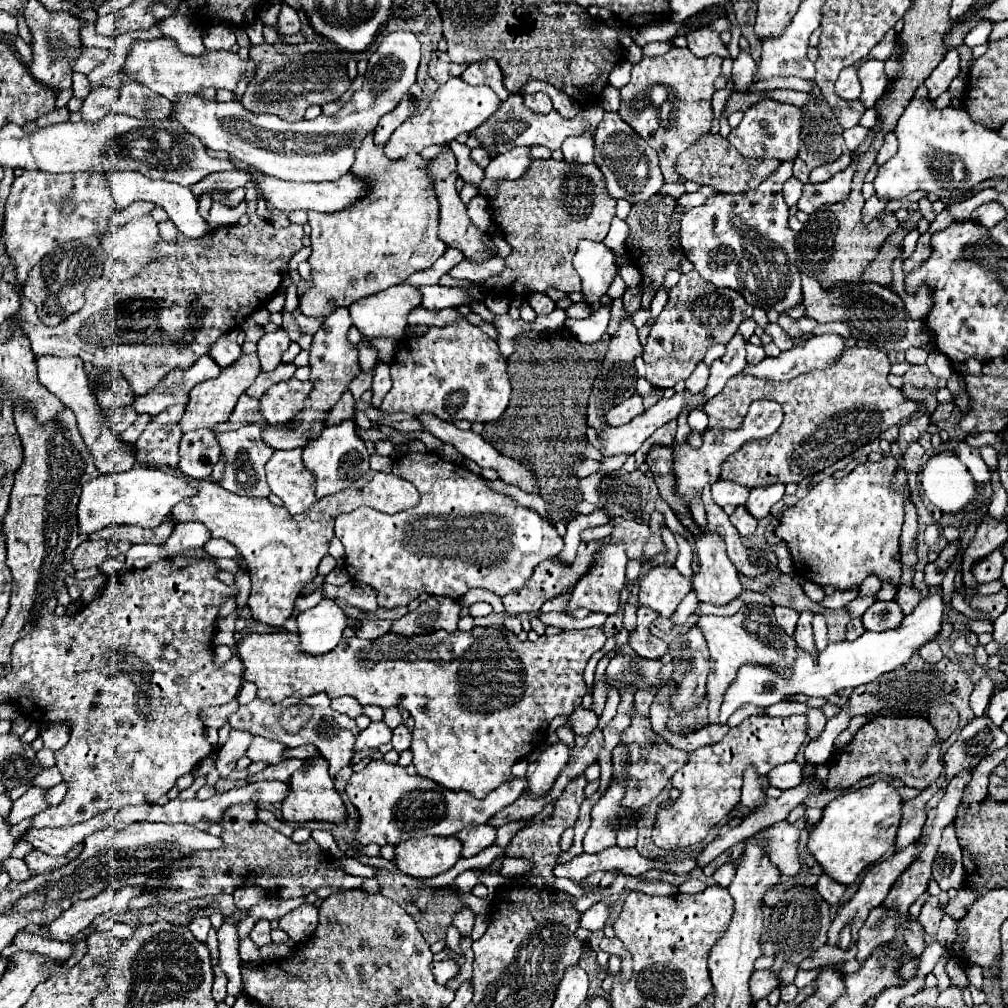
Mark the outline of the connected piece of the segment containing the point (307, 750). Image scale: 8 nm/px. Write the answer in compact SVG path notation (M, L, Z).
M299 746L299 748L285 750L285 758L311 758L317 754L319 754L319 750L315 746Z

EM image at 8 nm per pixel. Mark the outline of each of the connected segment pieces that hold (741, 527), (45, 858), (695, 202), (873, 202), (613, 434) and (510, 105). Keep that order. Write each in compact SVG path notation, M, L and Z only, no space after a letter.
M739 506L729 518L731 518L731 524L739 530L741 536L749 536L749 534L753 534L755 528L757 528L757 520L755 520L743 506Z
M75 846L75 850L69 850L69 854L63 854L63 856L49 856L49 854L43 854L39 850L33 850L27 854L25 862L33 870L33 874L41 874L45 870L55 870L55 868L71 862L73 858L79 856L79 852L81 852L79 846Z
M701 186L697 192L693 192L693 194L683 194L679 200L677 200L677 204L679 206L683 206L683 208L695 208L695 206L701 206L701 204L705 204L707 202L707 198L711 198L713 194L717 194L711 186Z
M871 196L863 206L863 222L871 222L883 208L885 208L885 202L877 196Z
M689 390L685 392L677 392L673 398L663 398L659 400L655 406L651 406L647 412L639 414L637 418L633 418L631 422L623 424L623 426L605 426L603 430L597 432L597 438L599 438L599 452L603 456L615 456L615 454L635 454L641 444L665 422L669 420L675 420L683 410L701 410L705 406L705 394L703 392L697 392L697 394L689 394Z
M511 94L505 102L501 102L499 110L493 114L493 118L489 118L489 122L485 122L483 126L479 126L475 130L475 136L479 138L481 146L493 146L499 154L501 152L507 152L515 146L545 146L549 150L559 150L561 148L561 142L569 136L577 136L585 130L587 124L591 126L597 126L597 122L603 118L605 110L601 106L593 106L587 114L585 112L579 112L575 118L571 120L565 120L556 110L552 110L550 114L535 114L533 110L529 110L525 104L523 104L523 96L521 94Z

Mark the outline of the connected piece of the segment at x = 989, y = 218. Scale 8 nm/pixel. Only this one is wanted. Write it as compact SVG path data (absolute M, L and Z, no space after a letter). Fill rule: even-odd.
M987 202L973 210L971 220L983 224L985 228L993 228L997 222L1001 222L1005 218L1005 214L1007 214L1007 210L999 202Z

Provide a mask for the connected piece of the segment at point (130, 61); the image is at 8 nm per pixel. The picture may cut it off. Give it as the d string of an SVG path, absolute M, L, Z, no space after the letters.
M157 38L157 40L135 40L131 44L131 54L125 58L123 74L143 86L149 86L153 92L169 98L175 102L179 94L199 94L203 88L225 88L225 90L235 90L235 84L241 74L253 74L255 72L255 62L241 60L237 54L227 52L227 50L215 50L215 52L205 52L203 56L187 56L183 54L171 40L167 38Z

